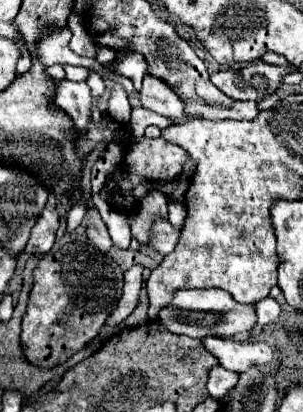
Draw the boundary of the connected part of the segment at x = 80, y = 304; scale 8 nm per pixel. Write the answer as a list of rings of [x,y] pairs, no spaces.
[[[74,241],[44,255],[34,269],[34,287],[24,313],[26,319],[22,317],[20,345],[24,357],[40,369],[64,363],[100,333],[122,295],[122,285],[124,273],[112,257],[98,253],[84,241]]]

